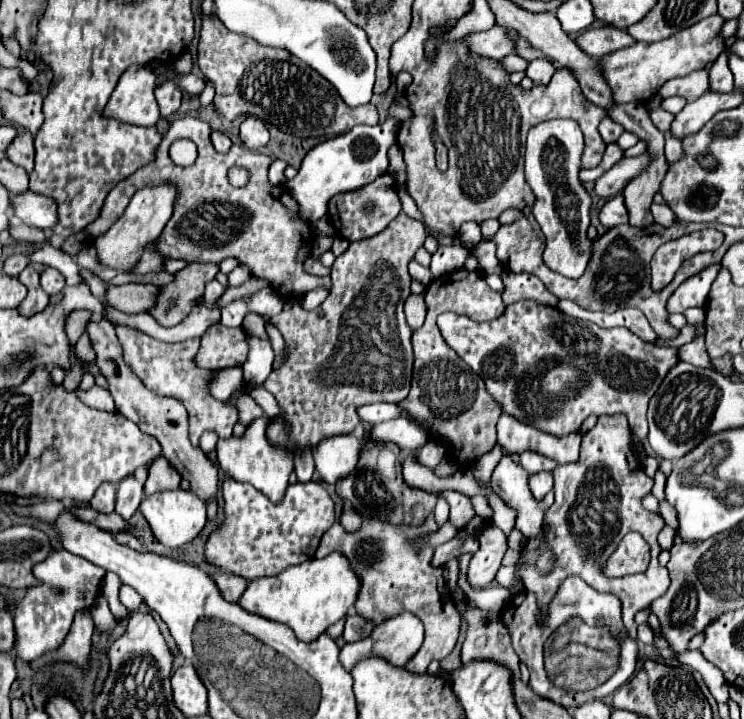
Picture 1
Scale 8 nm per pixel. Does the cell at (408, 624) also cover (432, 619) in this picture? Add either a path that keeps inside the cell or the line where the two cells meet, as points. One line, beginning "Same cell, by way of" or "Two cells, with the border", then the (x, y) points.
Two cells, with the border (374, 626), (380, 625), (391, 619), (391, 617), (396, 617), (404, 612), (416, 615), (423, 622), (423, 644), (404, 667)

